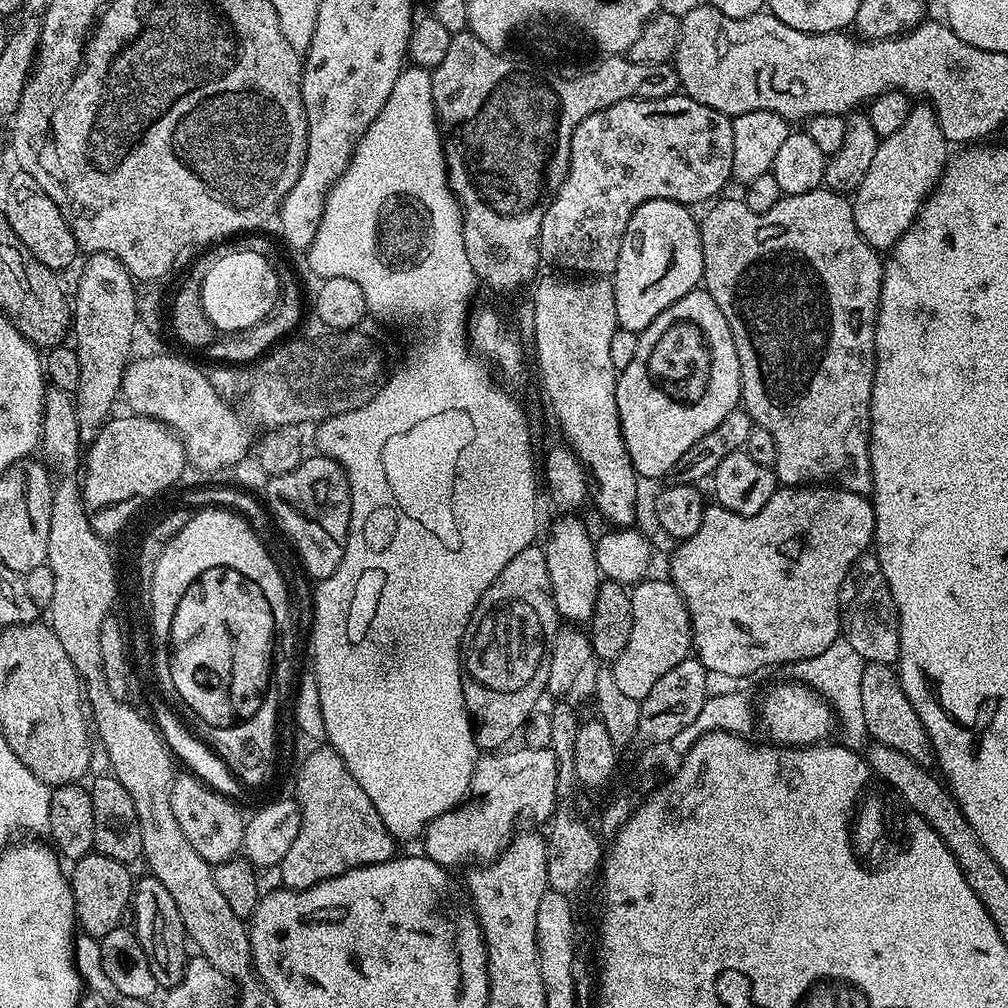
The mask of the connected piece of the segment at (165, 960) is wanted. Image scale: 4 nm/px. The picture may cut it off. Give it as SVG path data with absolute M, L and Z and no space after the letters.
M144 874L141 880L139 877L134 884L130 916L136 919L134 931L142 944L146 958L149 959L157 989L169 990L178 986L182 981L184 968L190 961L190 955L188 955L189 945L186 943L182 914L178 914L178 905L174 903L170 890L166 890L166 886L162 886L162 882L158 882L158 878L150 874Z

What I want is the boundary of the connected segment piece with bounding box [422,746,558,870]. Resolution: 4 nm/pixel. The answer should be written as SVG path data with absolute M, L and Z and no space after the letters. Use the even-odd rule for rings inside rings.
M543 747L516 748L513 752L500 750L485 755L488 757L474 766L467 797L449 812L431 820L425 828L423 855L449 870L455 870L459 864L495 860L507 848L520 812L534 807L536 800L557 799L556 755L551 747Z

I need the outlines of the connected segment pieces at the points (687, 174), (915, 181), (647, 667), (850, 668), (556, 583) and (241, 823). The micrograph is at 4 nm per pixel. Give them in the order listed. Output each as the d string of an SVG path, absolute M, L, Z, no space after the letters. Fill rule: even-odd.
M683 94L657 100L623 100L614 106L606 106L606 110L590 114L590 118L583 120L574 130L568 173L542 218L541 261L568 274L607 277L616 271L624 231L638 206L648 200L673 200L693 206L719 197L723 193L720 191L732 180L733 158L731 119Z
M928 100L915 101L903 122L903 128L881 139L869 169L851 195L850 203L854 214L854 224L867 244L877 250L888 250L895 247L902 234L919 215L921 205L936 186L949 158L950 145L938 126L936 108Z
M645 578L631 589L634 622L630 626L630 642L626 642L626 650L610 664L615 685L637 701L644 700L646 694L654 690L654 682L658 682L666 670L674 670L678 662L689 659L693 651L692 623L682 594L671 579L652 579Z
M841 638L831 643L826 650L815 655L814 658L800 660L790 670L799 683L804 683L814 689L831 704L839 719L841 716L842 722L846 726L845 747L857 750L863 747L861 745L868 738L865 730L865 718L862 715L862 670L865 663L865 660L851 647L848 640Z
M560 514L552 524L552 533L548 541L542 544L546 554L546 570L550 573L552 597L556 603L556 612L561 621L572 626L584 626L594 614L594 602L602 583L596 540L588 533L588 528L576 517L576 514Z
M184 774L173 775L170 786L170 810L174 810L174 818L178 818L178 826L182 826L182 834L186 834L186 842L206 858L210 865L218 865L233 859L244 846L245 817L235 808L229 797L209 788L199 777Z

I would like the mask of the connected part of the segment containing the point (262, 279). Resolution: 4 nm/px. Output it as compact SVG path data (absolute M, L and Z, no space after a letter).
M245 250L245 252L228 252L220 256L211 265L207 265L204 281L200 287L200 297L208 321L217 333L227 334L241 332L254 322L262 322L266 314L280 298L280 283L273 261L263 252Z

